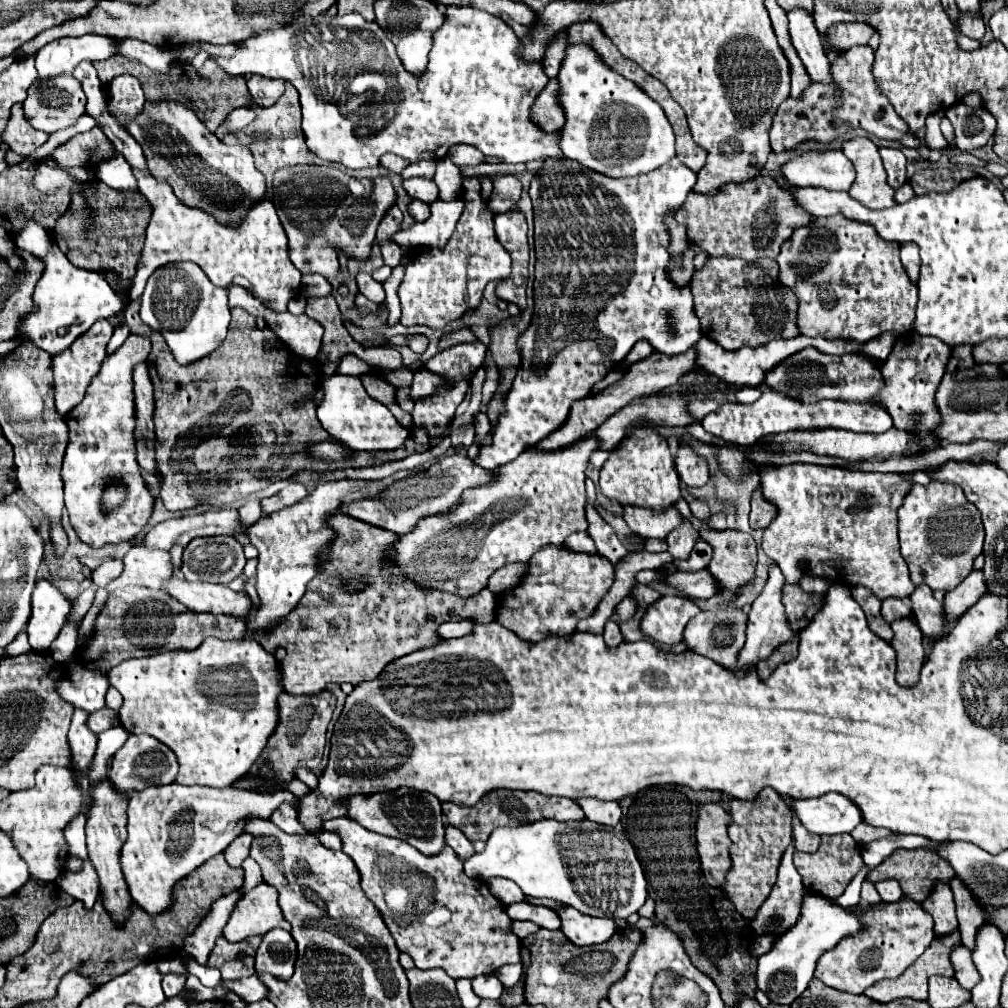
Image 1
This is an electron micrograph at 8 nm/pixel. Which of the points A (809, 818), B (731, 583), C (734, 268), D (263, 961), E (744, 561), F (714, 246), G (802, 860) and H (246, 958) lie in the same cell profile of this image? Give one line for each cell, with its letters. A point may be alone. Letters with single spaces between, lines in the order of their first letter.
A
B E
C
D
F
G
H

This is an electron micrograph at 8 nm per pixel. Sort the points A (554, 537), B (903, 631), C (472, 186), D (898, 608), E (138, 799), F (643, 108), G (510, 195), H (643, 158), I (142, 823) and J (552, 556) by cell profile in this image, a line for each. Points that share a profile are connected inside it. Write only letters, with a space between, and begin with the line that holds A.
A
B
C
D
E I
F H
G
J

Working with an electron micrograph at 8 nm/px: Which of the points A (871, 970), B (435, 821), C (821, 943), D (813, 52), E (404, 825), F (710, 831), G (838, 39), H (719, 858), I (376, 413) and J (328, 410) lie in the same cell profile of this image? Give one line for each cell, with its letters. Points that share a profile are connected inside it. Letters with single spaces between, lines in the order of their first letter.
A
B E
C
D
F H
G
I J

